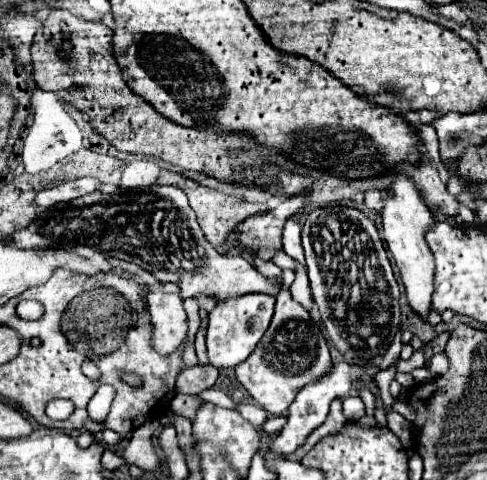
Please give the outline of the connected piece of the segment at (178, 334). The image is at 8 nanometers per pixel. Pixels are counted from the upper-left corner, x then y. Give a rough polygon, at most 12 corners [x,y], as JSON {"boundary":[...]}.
{"boundary":[[149,293],[153,343],[173,353],[187,337],[177,293]]}

